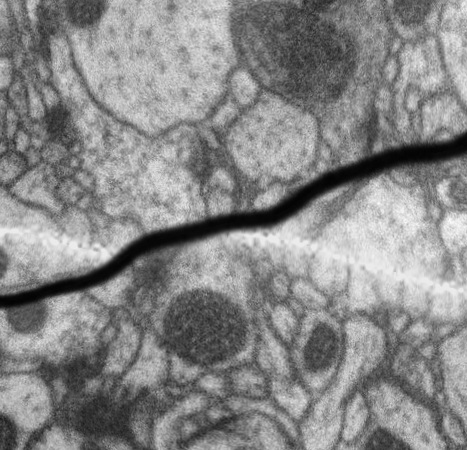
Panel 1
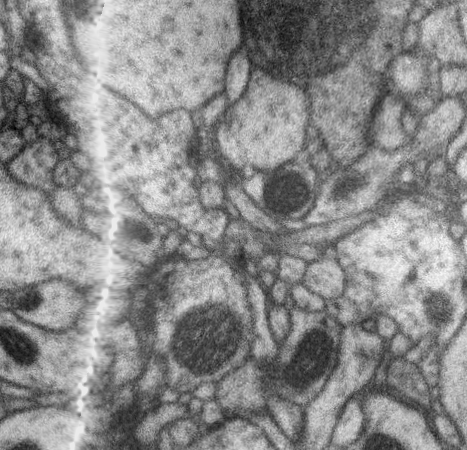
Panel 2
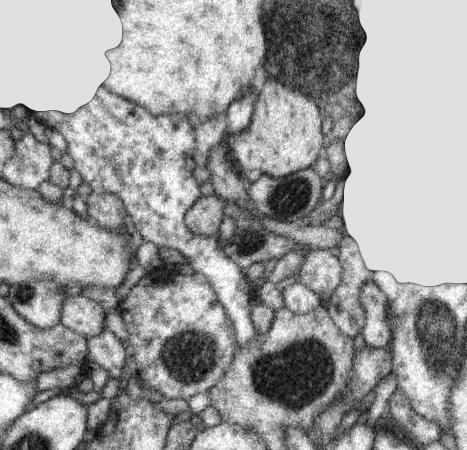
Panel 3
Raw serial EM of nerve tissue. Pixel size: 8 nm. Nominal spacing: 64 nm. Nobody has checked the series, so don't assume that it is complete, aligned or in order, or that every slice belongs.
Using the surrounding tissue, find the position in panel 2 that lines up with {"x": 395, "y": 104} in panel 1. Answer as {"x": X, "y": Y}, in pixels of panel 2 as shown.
{"x": 411, "y": 69}

